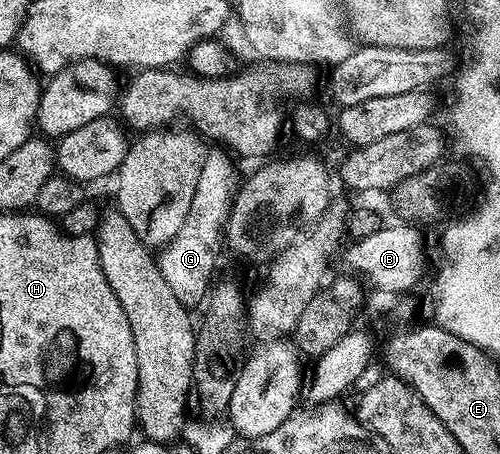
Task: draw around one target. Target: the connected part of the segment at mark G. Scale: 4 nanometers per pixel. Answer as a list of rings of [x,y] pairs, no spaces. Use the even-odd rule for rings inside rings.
[[[211,147],[211,150],[208,148],[206,152],[204,152],[203,162],[199,164],[199,174],[197,175],[197,187],[193,191],[193,199],[189,203],[189,211],[185,215],[185,221],[181,223],[181,227],[179,228],[177,233],[173,235],[171,241],[168,241],[166,245],[162,246],[162,248],[160,248],[157,253],[157,262],[159,265],[159,271],[163,276],[165,283],[168,284],[169,291],[173,293],[173,295],[179,301],[180,305],[186,307],[193,307],[193,305],[195,304],[196,304],[195,306],[198,306],[200,302],[202,302],[204,298],[206,298],[213,284],[213,278],[216,276],[216,274],[214,275],[215,260],[217,260],[219,257],[219,245],[221,249],[221,242],[224,240],[225,230],[227,227],[227,216],[229,215],[229,211],[231,210],[231,204],[234,203],[236,192],[241,184],[241,177],[238,177],[238,175],[235,174],[235,165],[233,162],[231,162],[231,160],[233,160],[232,154],[228,152],[226,148],[223,147]]]

